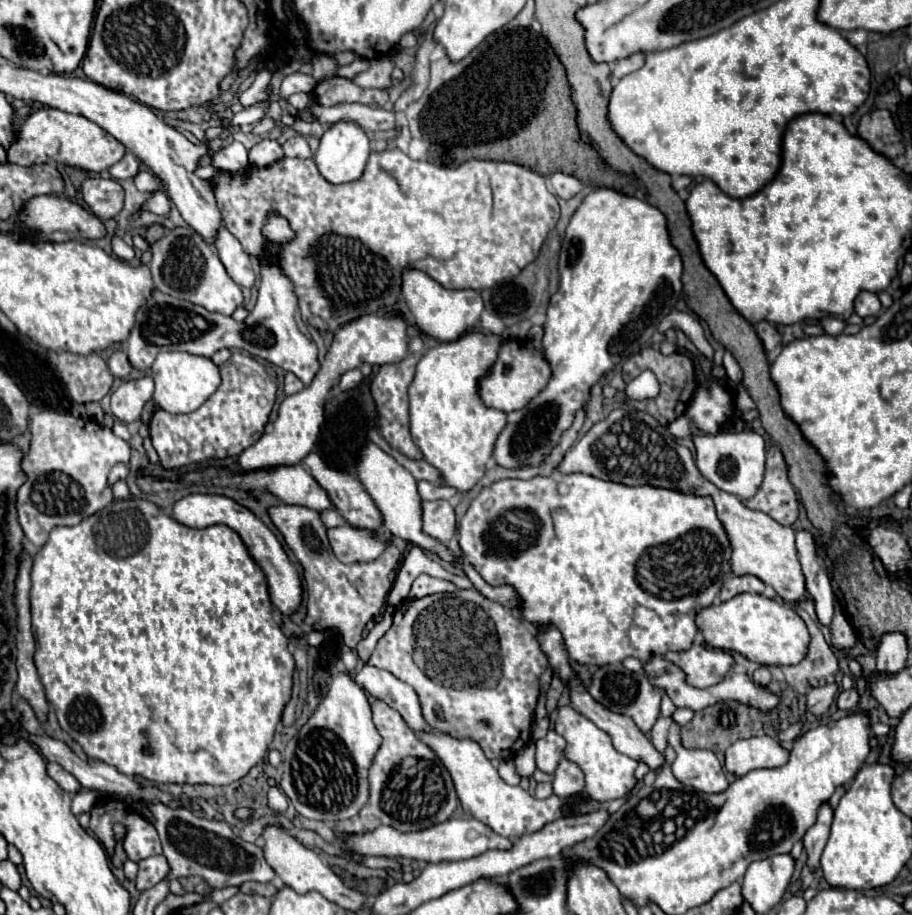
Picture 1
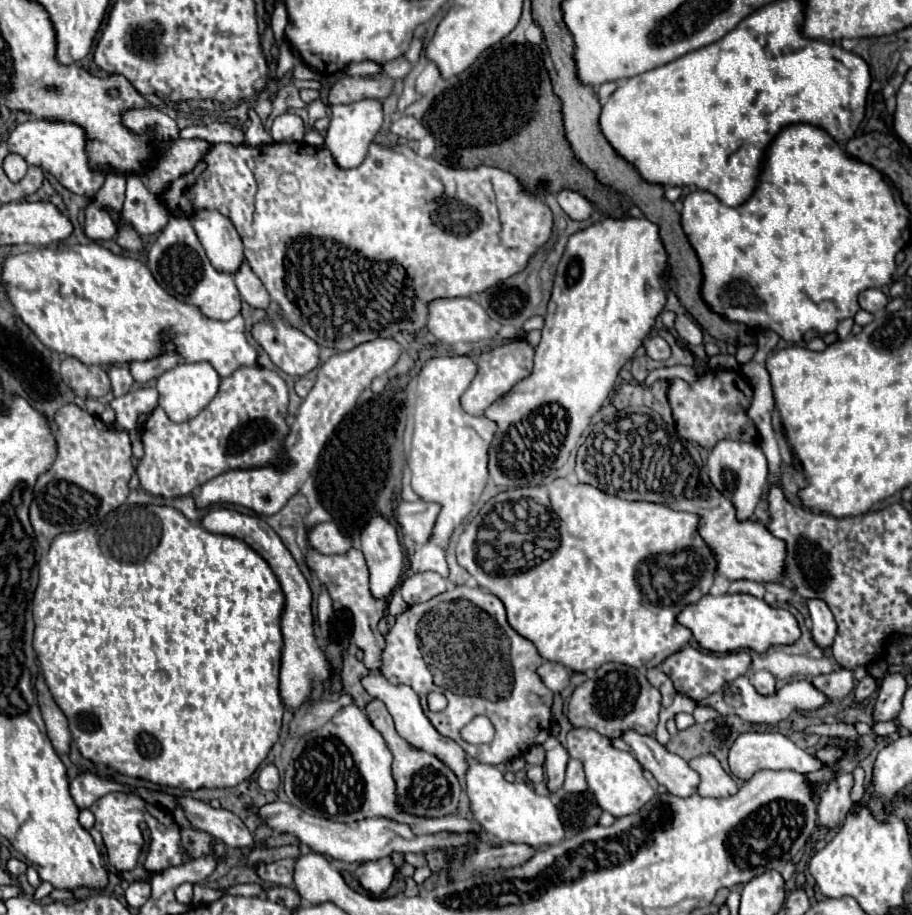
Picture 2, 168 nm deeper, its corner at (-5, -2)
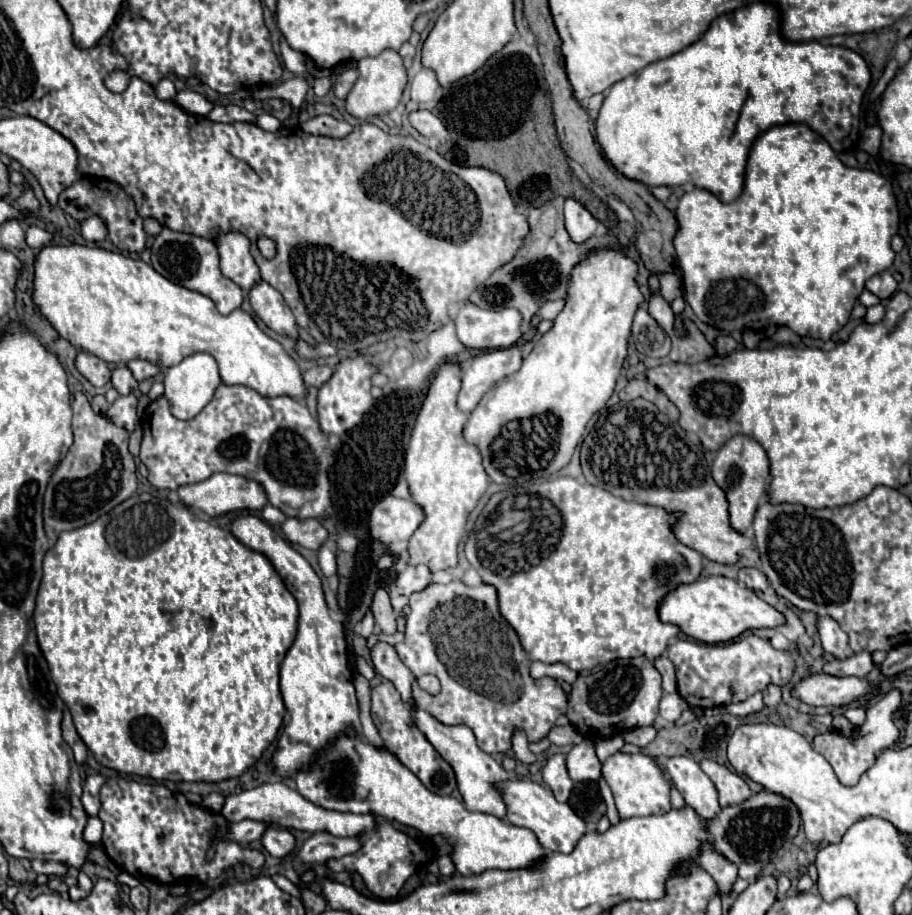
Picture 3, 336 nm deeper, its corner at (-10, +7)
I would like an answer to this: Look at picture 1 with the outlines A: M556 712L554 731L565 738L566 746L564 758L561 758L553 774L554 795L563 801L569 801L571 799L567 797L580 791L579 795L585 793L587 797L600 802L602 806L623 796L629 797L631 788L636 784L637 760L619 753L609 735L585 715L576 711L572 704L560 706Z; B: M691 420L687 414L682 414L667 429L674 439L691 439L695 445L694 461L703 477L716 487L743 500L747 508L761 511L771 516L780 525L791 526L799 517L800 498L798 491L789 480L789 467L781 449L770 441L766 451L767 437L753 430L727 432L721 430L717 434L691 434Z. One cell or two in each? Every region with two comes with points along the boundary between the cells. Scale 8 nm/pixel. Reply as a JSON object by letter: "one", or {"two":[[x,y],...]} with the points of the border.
{"A":{"two":[[564,758],[568,758],[581,771],[584,792]]},"B":{"two":[[767,451],[761,482],[746,502]]}}

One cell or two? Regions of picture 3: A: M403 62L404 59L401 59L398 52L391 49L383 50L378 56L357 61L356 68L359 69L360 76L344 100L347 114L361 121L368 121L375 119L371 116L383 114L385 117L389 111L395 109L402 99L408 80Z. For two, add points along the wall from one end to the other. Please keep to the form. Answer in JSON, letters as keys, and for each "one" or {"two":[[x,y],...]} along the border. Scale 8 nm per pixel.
{"A":"one"}

